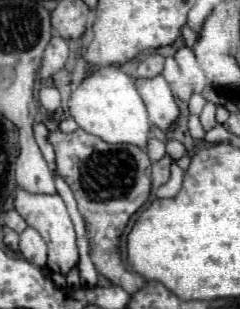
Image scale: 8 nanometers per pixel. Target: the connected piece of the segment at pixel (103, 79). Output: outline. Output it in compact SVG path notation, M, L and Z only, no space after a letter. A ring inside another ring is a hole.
M106 66L84 78L70 96L70 114L82 130L106 140L108 144L134 144L138 148L148 146L152 128L148 112L134 88L134 82L122 68Z

